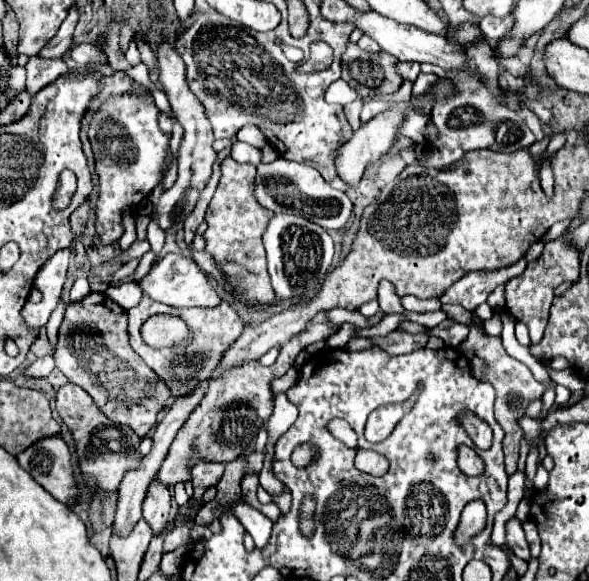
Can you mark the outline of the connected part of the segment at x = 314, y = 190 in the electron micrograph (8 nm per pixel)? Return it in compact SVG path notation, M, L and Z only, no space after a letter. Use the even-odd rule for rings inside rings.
M279 157L277 161L267 163L267 165L257 165L253 193L265 209L269 209L273 213L297 213L297 215L321 225L323 229L341 229L349 221L351 211L353 211L351 199L343 191L333 189L317 173L317 169L295 163L295 161L285 161L283 157ZM333 199L335 199L335 203L329 203Z

